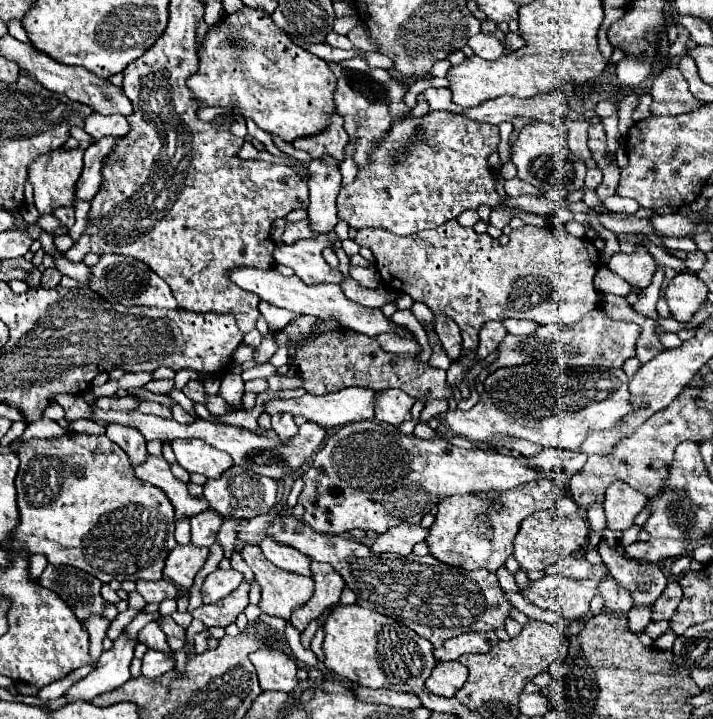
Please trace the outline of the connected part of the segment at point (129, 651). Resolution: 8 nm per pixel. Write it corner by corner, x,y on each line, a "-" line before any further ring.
121,632
119,638
113,640
113,646
101,654
93,672
87,678
75,682
67,690
65,698
69,702
77,702
77,700
89,702
103,692
111,692
111,690
123,686
131,678
129,664
133,660
135,644
137,644
137,640
133,640
125,632

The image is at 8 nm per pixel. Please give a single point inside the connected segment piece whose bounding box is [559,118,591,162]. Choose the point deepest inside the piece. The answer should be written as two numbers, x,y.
576,130

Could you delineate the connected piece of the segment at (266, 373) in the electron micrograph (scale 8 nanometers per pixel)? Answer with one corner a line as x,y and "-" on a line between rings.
265,363
260,366
243,371
241,378
244,382
253,380
256,378
269,378
272,375
275,375
277,368
270,363

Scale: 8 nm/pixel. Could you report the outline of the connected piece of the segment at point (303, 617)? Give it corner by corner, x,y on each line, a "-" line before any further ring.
311,562
311,566
313,566
313,580
315,580
315,594
303,608
297,608
289,618
289,624
295,626
299,632
303,632
311,620
319,618
323,610
335,606
345,586
343,578
329,564

